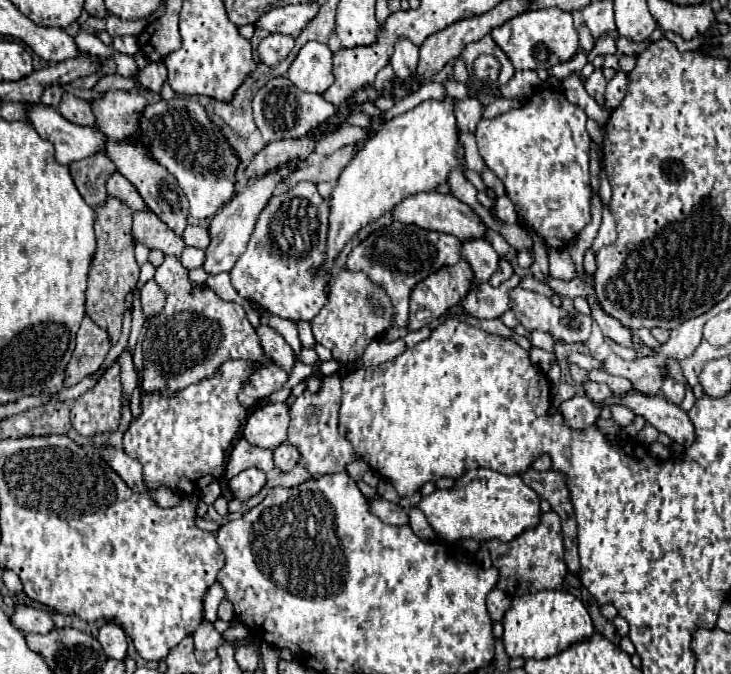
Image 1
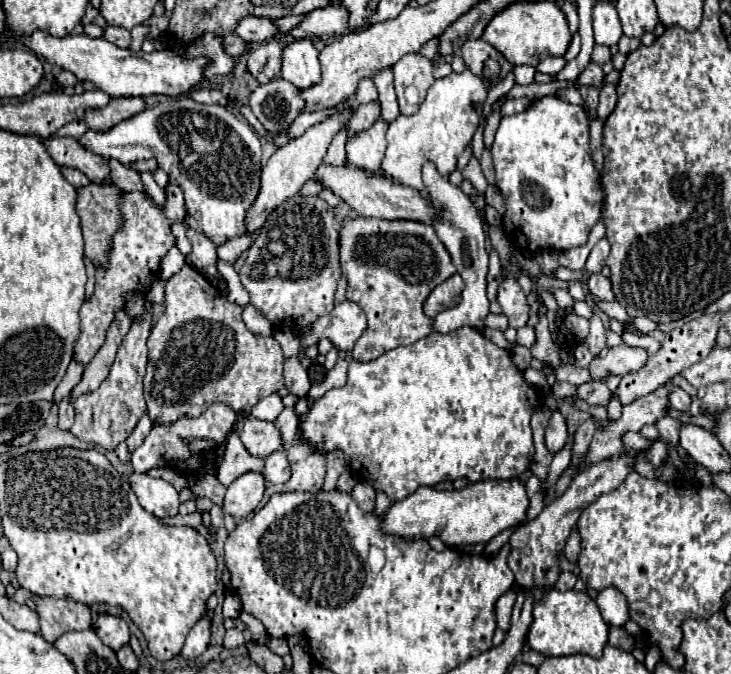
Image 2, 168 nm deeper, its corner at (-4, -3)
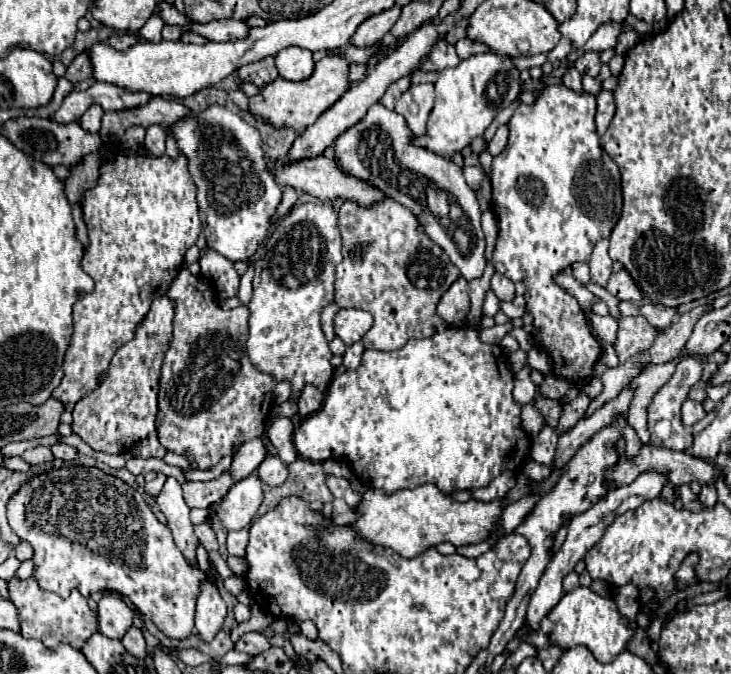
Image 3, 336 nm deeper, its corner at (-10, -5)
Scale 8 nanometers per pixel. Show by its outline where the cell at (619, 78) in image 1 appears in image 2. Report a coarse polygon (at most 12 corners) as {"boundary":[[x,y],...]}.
{"boundary":[[604,84],[600,90],[598,118],[604,122],[616,108],[616,86]]}

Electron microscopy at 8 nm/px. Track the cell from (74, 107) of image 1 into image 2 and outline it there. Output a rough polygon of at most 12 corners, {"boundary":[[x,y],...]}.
{"boundary":[[112,98],[84,114],[90,130],[106,132],[144,110],[142,98]]}

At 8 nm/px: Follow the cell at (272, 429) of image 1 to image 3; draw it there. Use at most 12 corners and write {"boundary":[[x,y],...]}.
{"boundary":[[262,438],[244,442],[232,456],[230,474],[242,480],[266,458]]}

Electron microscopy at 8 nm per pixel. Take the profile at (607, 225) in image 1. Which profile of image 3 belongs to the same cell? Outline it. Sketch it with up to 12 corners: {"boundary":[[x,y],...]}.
{"boundary":[[608,240],[590,254],[590,280],[606,288],[612,274]]}

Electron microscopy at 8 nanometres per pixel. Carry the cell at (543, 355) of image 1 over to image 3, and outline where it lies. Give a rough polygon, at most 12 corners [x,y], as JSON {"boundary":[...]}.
{"boundary":[[518,350],[508,356],[510,370],[516,374],[526,362],[526,352]]}

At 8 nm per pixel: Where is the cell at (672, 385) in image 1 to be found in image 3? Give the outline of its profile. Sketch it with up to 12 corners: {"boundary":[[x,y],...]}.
{"boundary":[[684,402],[682,424],[694,426],[706,410],[700,402]]}

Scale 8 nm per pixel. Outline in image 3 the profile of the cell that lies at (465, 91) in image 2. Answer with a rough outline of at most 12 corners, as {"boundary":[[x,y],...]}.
{"boundary":[[482,52],[444,68],[428,132],[452,156],[516,100],[520,70]]}

